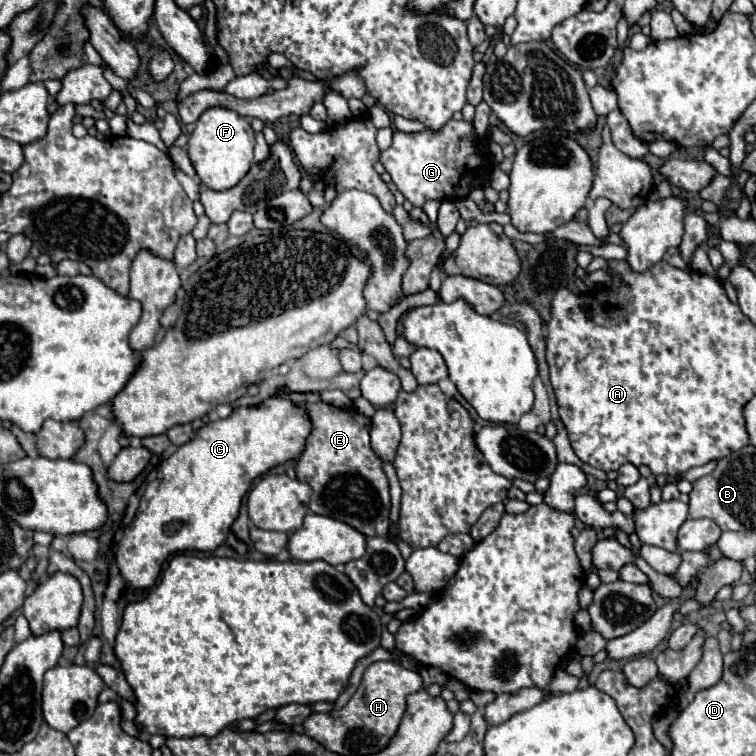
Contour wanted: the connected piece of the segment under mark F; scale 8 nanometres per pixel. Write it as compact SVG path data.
M209 108L201 114L195 124L195 130L189 136L189 158L197 170L201 182L211 190L233 188L247 172L253 162L255 132L251 124L229 108Z

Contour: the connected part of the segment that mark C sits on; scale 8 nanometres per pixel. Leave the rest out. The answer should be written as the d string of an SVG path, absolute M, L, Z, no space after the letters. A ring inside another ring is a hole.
M279 390L277 394L265 398L259 406L239 406L231 412L231 416L209 422L195 430L195 436L187 444L179 446L177 452L161 462L159 488L155 490L155 496L139 506L139 512L135 514L133 522L119 542L115 558L125 582L137 590L151 588L167 556L179 550L209 552L221 546L227 540L229 528L239 514L241 500L251 488L253 480L287 460L299 458L303 454L303 444L307 442L309 434L311 420L307 416L307 408L297 406L285 390Z

